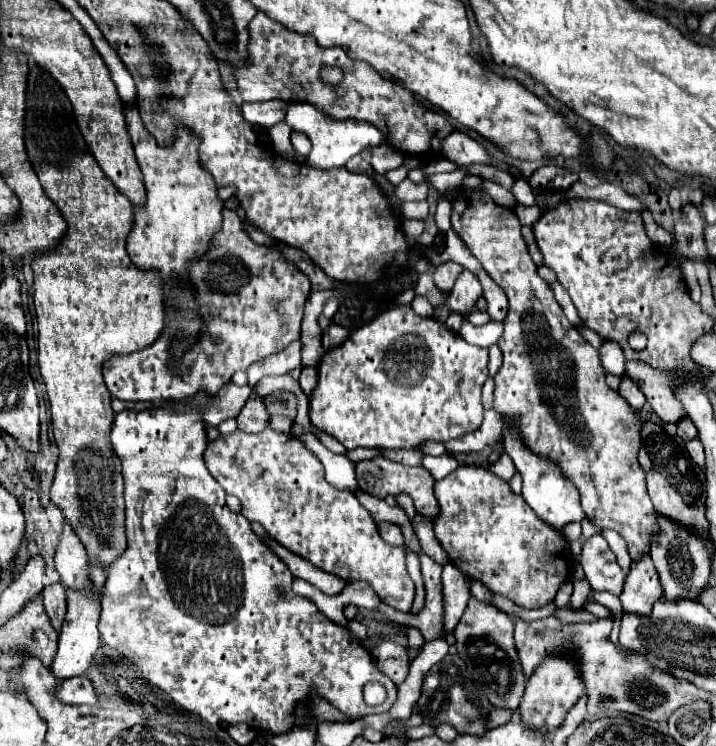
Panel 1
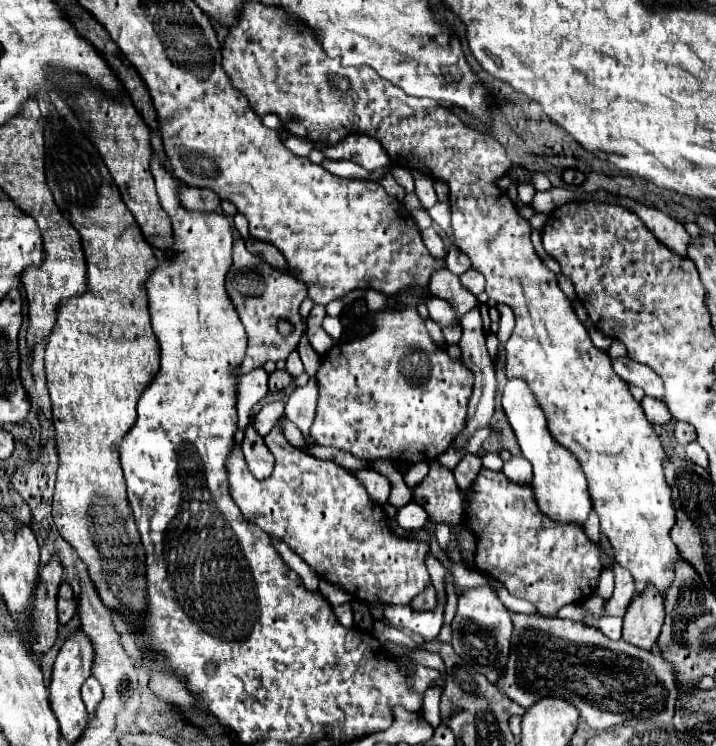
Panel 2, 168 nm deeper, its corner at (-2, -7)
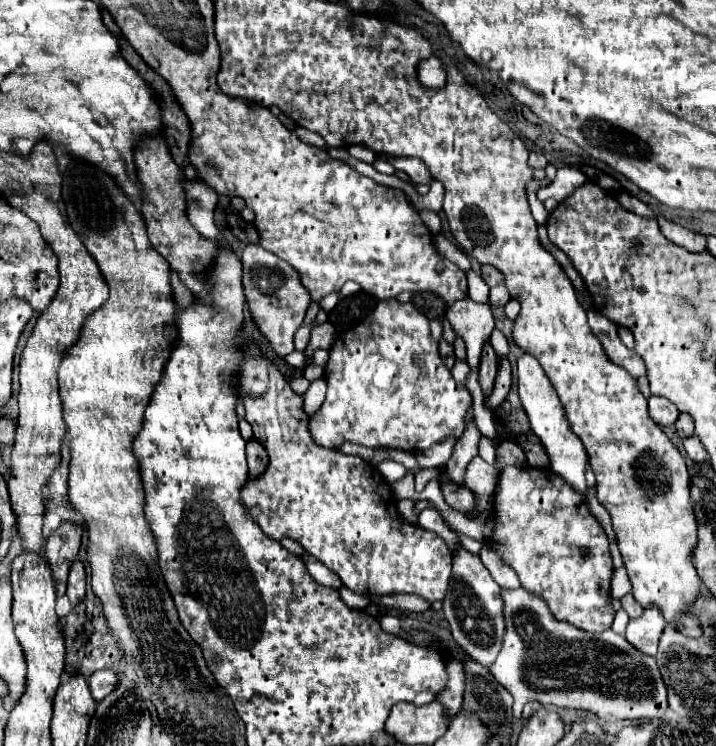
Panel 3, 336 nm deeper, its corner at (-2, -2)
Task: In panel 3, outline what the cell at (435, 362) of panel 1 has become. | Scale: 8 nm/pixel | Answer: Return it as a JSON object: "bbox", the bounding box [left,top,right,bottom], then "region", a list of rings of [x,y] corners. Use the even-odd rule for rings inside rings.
{"bbox":[310,299,472,455],"region":[[[396,299],[378,301],[376,309],[360,325],[334,341],[324,377],[328,381],[326,401],[312,415],[310,431],[318,445],[330,449],[350,441],[372,449],[402,449],[416,455],[450,435],[462,435],[466,427],[464,415],[472,405],[468,389],[458,385],[444,365],[438,343],[430,335],[428,319],[412,303],[400,303]]]}

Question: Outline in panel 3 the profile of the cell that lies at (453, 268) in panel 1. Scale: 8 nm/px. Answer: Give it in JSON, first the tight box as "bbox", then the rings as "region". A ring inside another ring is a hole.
{"bbox":[482,265,504,287],"region":[[[484,265],[484,267],[482,267],[482,279],[488,283],[488,287],[494,287],[494,285],[504,283],[502,273],[500,273],[496,267],[490,267],[490,265]]]}

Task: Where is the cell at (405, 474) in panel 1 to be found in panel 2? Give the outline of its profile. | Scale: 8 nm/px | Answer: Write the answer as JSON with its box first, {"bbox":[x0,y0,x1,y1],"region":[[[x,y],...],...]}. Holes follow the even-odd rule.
{"bbox":[412,462,464,526],"region":[[[440,462],[430,464],[430,474],[412,488],[412,502],[420,504],[434,524],[456,526],[464,516],[464,494],[452,472]]]}

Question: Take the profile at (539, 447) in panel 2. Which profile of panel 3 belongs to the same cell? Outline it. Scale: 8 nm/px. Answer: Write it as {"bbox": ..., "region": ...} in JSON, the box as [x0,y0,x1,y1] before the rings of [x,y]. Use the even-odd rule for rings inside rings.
{"bbox":[518,353,586,493],"region":[[[526,353],[518,359],[518,393],[520,393],[522,407],[530,419],[532,431],[538,435],[538,439],[548,451],[550,469],[558,473],[562,479],[566,479],[578,493],[586,493],[586,483],[584,483],[586,449],[582,447],[582,441],[574,437],[574,431],[570,431],[570,425],[566,423],[566,415],[562,411],[558,393],[554,391],[554,385],[550,383],[542,365],[538,363],[538,359]]]}

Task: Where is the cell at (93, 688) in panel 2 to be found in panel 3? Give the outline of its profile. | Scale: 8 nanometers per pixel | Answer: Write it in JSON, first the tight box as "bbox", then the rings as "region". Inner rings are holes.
{"bbox":[88,669,118,701],"region":[[[102,669],[102,671],[94,671],[88,679],[92,697],[96,701],[102,701],[106,695],[110,695],[116,687],[118,687],[118,675],[110,669]]]}

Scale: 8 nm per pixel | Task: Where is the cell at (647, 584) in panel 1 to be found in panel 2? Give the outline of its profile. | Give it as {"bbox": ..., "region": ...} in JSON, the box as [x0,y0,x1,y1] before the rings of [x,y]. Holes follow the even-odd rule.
{"bbox":[622,588,664,650],"region":[[[646,588],[642,596],[632,598],[624,614],[622,638],[638,648],[652,650],[664,622],[664,598],[654,588]]]}

